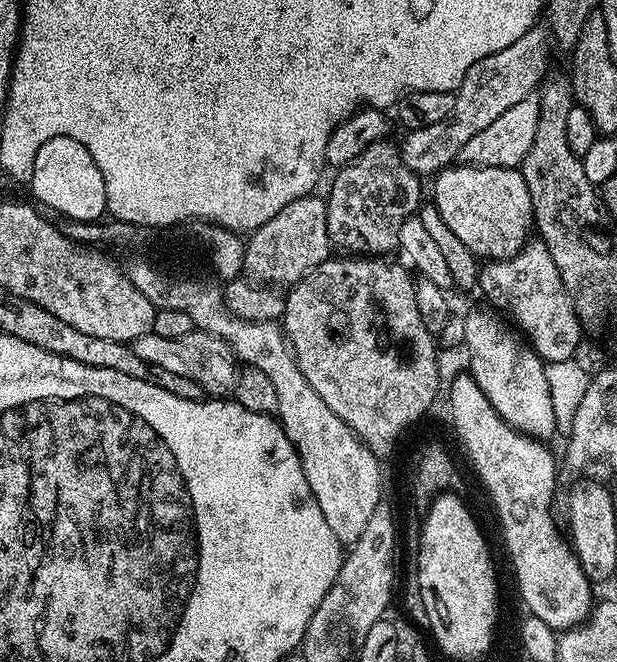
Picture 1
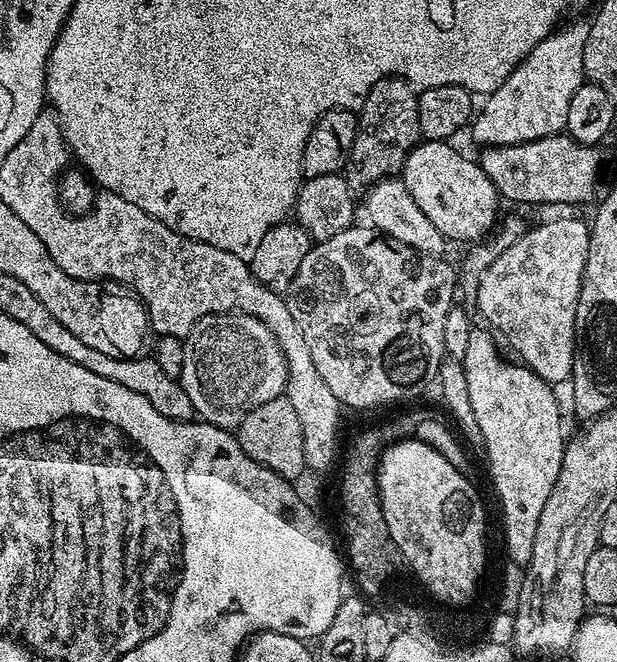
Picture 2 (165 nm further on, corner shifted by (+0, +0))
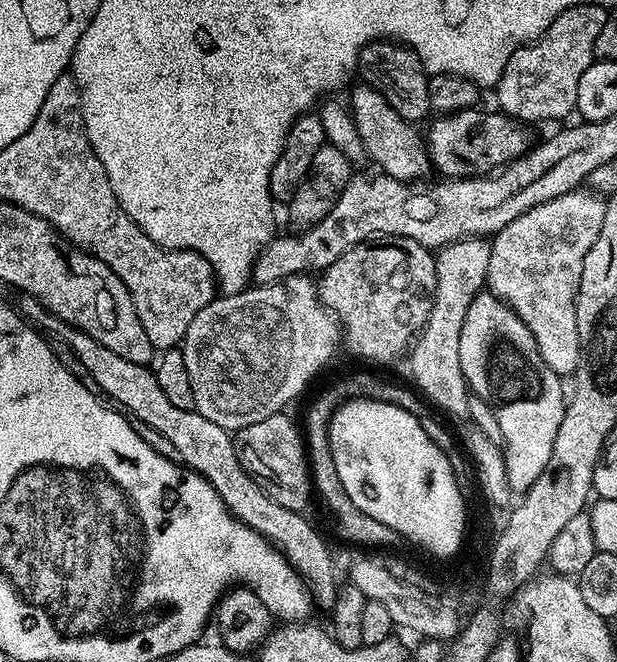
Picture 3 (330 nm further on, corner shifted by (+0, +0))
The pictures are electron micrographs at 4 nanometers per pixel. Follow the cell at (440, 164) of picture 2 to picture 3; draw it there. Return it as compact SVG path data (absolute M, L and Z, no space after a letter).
M360 82L352 92L352 104L350 111L352 120L358 128L358 138L362 138L365 157L377 164L379 171L386 176L393 176L396 180L407 180L409 182L420 182L430 171L428 149L421 133L416 133L411 123L403 120L395 110L374 90L370 85Z

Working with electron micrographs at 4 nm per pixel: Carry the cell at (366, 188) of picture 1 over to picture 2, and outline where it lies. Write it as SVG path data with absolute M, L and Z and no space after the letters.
M385 76L379 80L366 94L363 106L358 110L358 131L352 150L348 153L346 176L349 181L371 186L378 180L387 180L395 177L403 169L404 162L410 150L421 143L420 127L418 126L417 93L412 85L398 76Z

